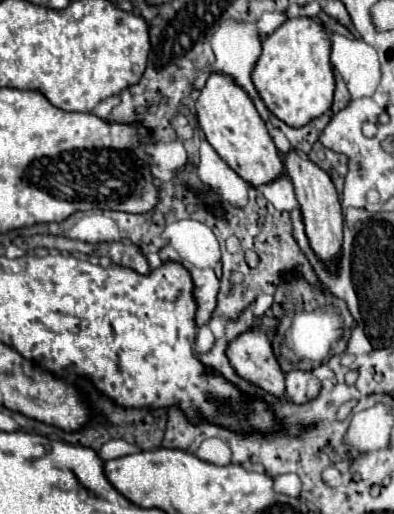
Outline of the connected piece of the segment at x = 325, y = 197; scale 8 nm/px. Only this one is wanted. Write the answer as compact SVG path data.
M288 150L284 156L284 166L286 166L286 174L290 176L290 180L294 184L294 192L296 192L296 198L300 202L300 208L302 208L306 236L310 240L310 246L328 264L328 268L334 270L334 262L340 254L342 226L344 226L344 216L342 216L338 192L336 192L330 176L328 176L328 172L318 168L312 160L302 156L300 152Z

